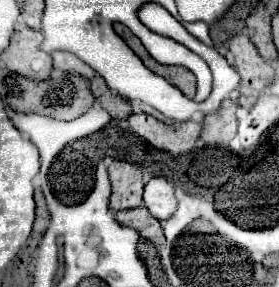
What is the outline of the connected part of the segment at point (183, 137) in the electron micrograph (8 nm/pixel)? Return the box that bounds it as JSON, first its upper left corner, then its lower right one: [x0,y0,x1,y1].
[129,114,201,154]

